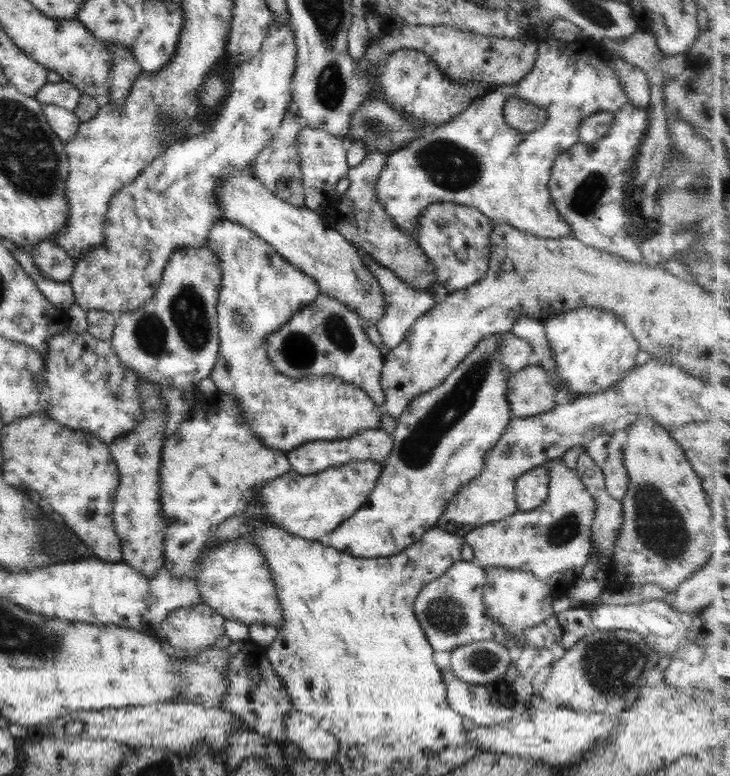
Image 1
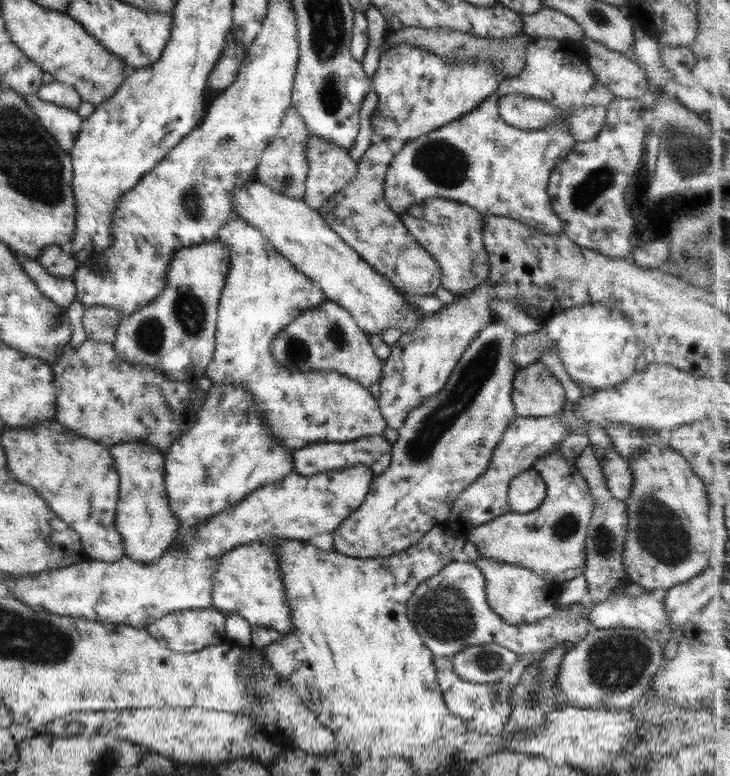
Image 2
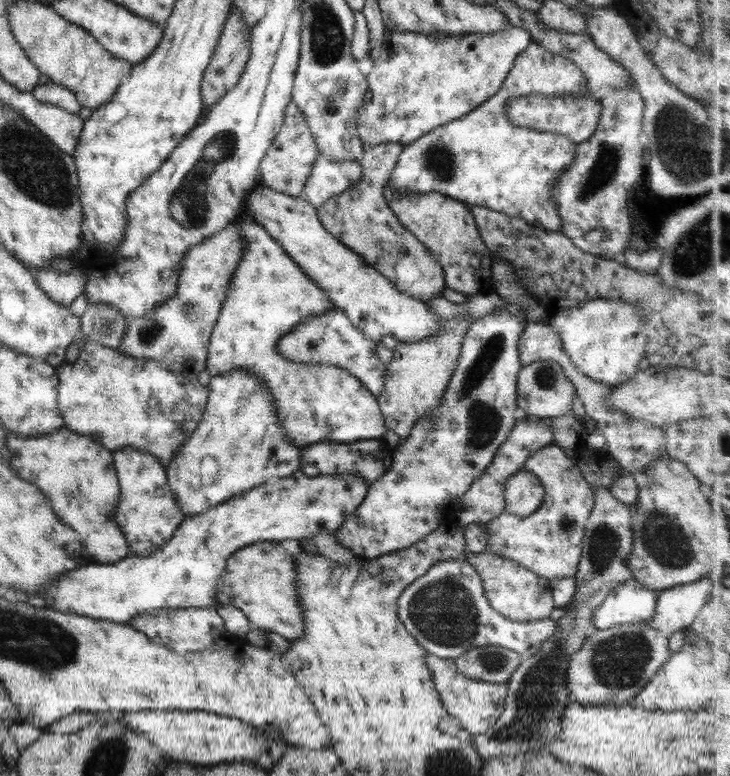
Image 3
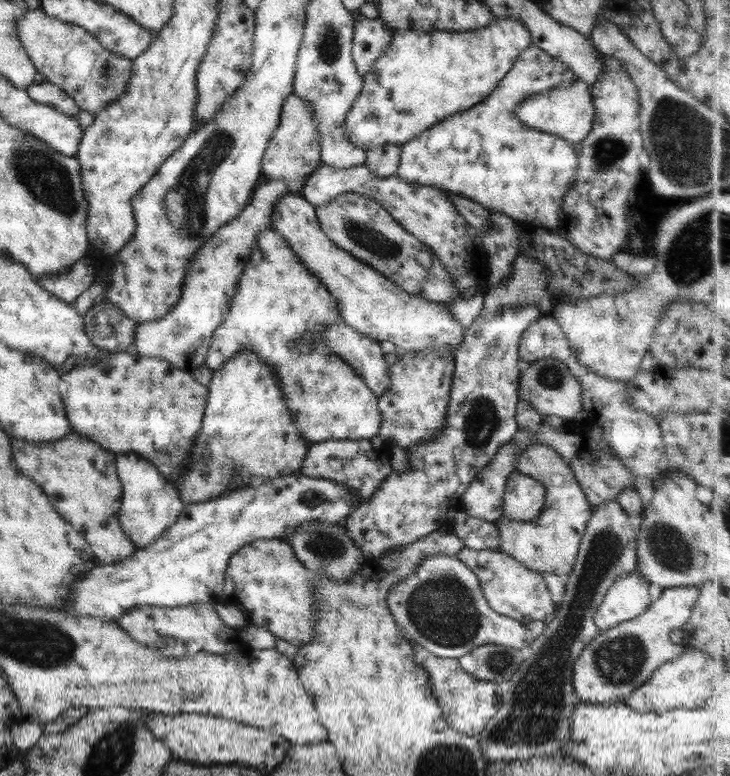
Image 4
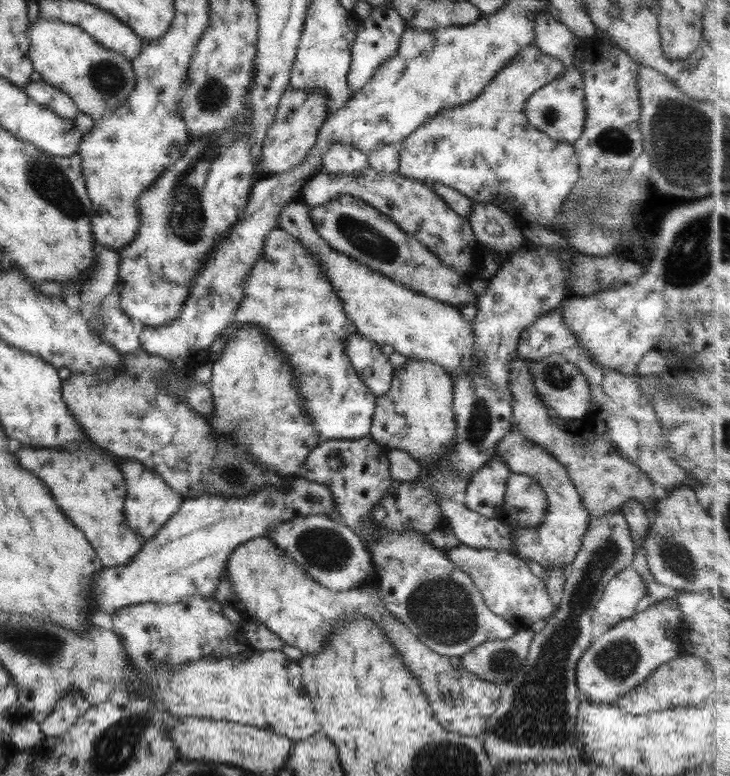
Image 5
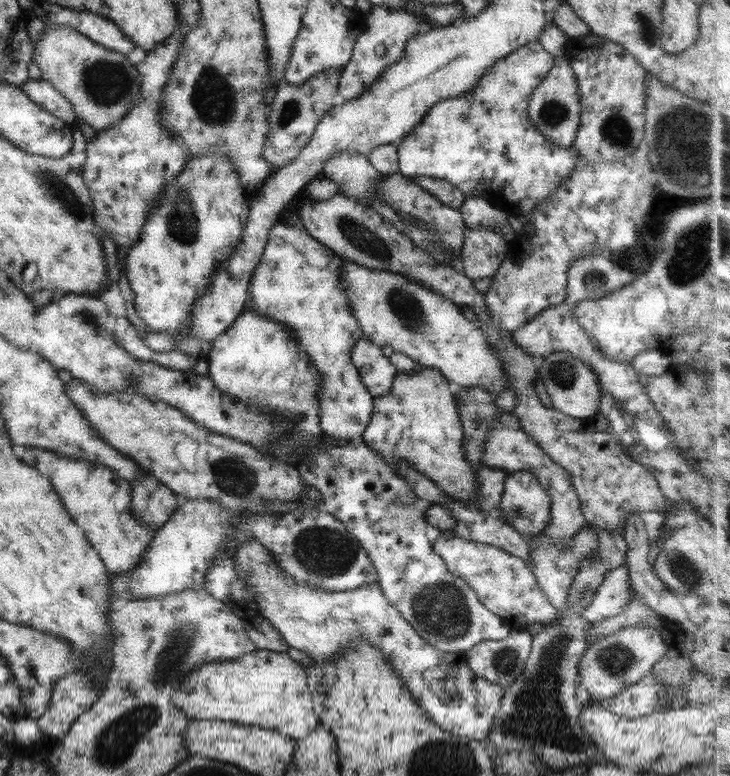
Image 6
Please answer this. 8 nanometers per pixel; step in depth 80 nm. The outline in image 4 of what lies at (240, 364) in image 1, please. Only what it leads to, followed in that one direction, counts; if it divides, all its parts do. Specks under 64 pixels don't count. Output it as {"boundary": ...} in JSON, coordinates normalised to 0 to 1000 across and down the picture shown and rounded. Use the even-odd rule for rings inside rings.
{"boundary":[[[371,295],[353,299],[349,320],[344,323],[340,339],[329,353],[326,367],[316,383],[314,397],[307,405],[307,414],[292,427],[279,466],[290,479],[299,476],[321,454],[341,450],[352,461],[378,482],[385,499],[389,519],[397,531],[400,545],[412,555],[412,564],[422,572],[444,567],[492,567],[515,568],[521,536],[516,528],[516,512],[503,496],[489,485],[471,464],[456,457],[447,457],[434,447],[410,454],[403,443],[425,433],[426,429],[440,429],[445,421],[456,419],[460,412],[468,412],[459,385],[440,366],[434,357],[418,345],[407,329],[396,320],[386,304]]]}

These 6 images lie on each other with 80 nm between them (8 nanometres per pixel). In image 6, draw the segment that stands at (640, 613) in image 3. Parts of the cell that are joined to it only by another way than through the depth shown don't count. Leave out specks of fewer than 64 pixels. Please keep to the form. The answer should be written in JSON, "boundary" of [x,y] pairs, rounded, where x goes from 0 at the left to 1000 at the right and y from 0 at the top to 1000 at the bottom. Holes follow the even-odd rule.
{"boundary":[[[853,729],[827,740],[823,753],[815,760],[812,773],[795,791],[807,803],[819,803],[829,795],[849,791],[851,785],[867,771],[867,762],[860,751],[859,733]]]}

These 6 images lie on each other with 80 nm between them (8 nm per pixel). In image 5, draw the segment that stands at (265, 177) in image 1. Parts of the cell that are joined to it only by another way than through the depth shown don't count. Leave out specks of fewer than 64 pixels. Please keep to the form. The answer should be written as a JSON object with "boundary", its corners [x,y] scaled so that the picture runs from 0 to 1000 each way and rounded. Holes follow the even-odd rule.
{"boundary":[[[396,113],[385,121],[374,149],[374,160],[364,168],[356,191],[355,206],[362,218],[362,226],[370,227],[399,219],[416,207],[422,193],[432,183],[434,169],[447,152],[448,130],[448,125],[434,116],[410,119],[410,116]]]}

